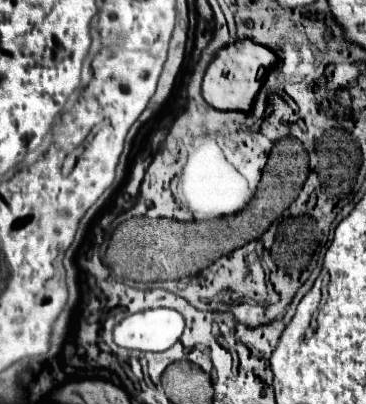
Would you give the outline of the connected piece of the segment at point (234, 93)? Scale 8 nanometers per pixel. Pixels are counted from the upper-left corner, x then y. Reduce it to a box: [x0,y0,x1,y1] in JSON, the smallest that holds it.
[201,39,277,111]

